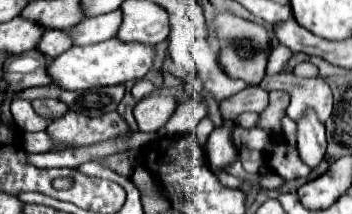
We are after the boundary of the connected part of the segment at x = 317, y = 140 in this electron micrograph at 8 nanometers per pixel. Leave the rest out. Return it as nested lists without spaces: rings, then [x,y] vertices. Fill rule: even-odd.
[[[307,113],[301,121],[297,121],[297,151],[301,161],[315,169],[321,163],[321,155],[325,155],[325,127],[317,121],[315,113]]]

